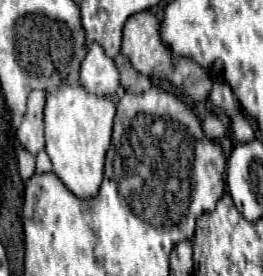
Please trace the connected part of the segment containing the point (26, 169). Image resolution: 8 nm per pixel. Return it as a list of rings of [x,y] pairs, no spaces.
[[[18,145],[16,155],[18,155],[18,167],[20,167],[22,179],[32,177],[34,175],[34,155],[28,153],[28,149],[24,149],[22,145]]]

